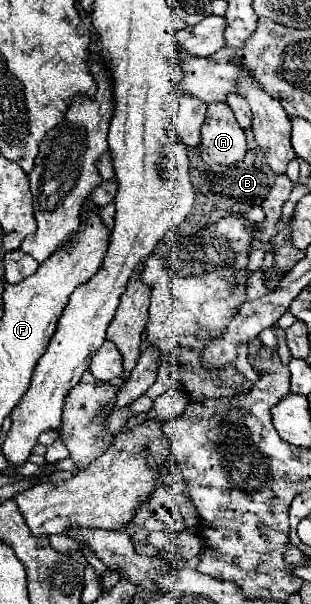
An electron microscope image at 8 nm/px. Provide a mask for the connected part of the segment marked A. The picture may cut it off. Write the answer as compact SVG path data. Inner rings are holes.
M210 103L202 127L200 155L206 165L232 165L246 155L246 135L226 103Z

